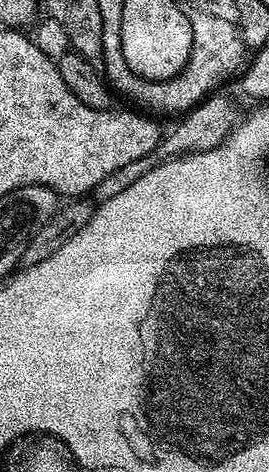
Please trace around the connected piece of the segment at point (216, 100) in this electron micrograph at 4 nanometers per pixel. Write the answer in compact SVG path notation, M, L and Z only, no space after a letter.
M223 95L208 96L182 118L176 119L174 121L176 122L175 132L169 133L168 136L166 133L152 152L135 159L134 162L128 162L126 166L113 170L113 174L109 174L106 178L101 178L101 182L97 182L97 186L93 189L96 201L99 204L104 204L109 202L109 198L117 198L117 194L121 194L121 190L133 186L133 182L137 182L137 178L145 178L145 174L149 174L149 170L161 166L167 160L176 160L179 156L188 156L191 152L208 152L217 147L235 129L235 125L241 119L241 111L239 112L238 106L229 97Z

